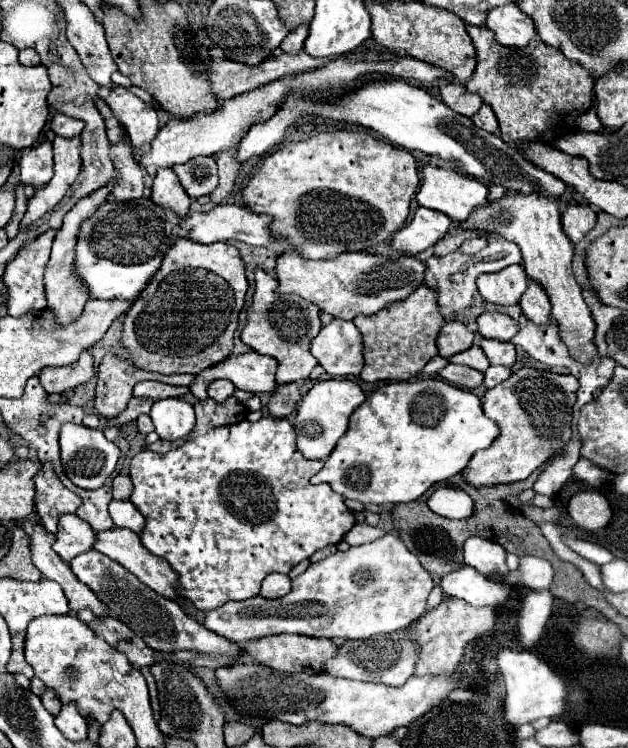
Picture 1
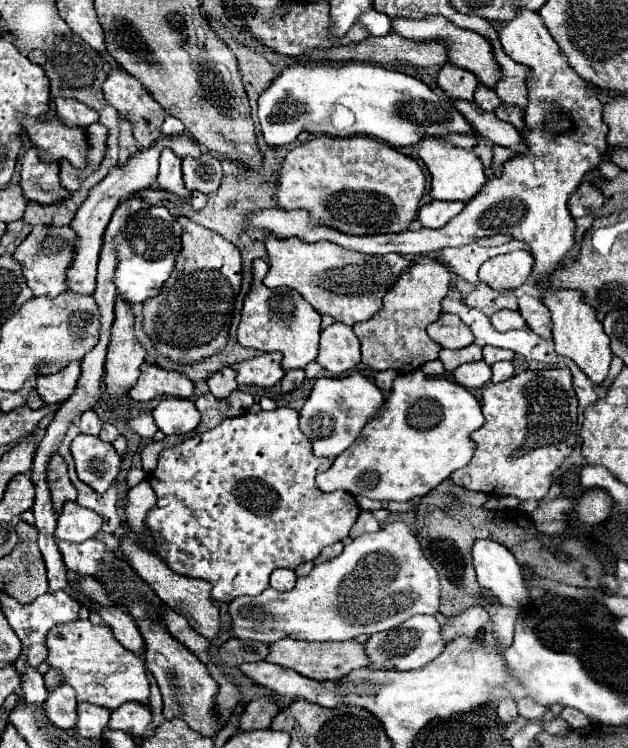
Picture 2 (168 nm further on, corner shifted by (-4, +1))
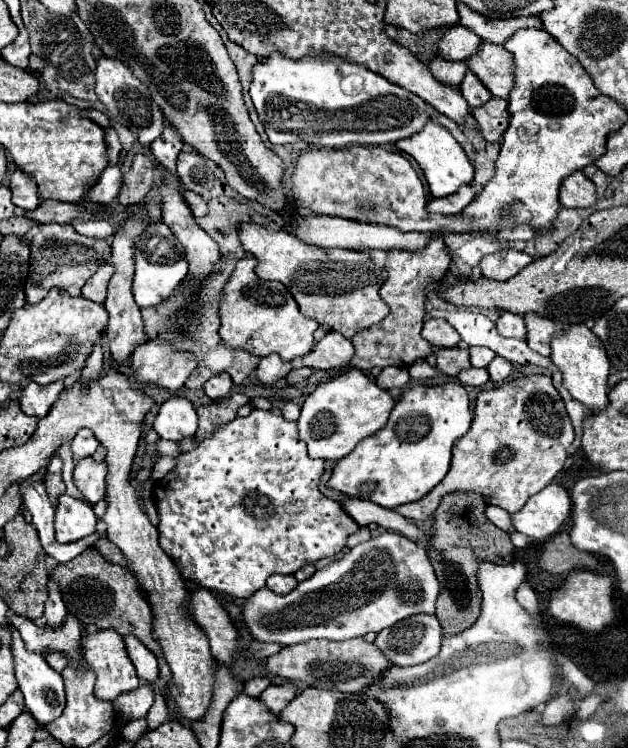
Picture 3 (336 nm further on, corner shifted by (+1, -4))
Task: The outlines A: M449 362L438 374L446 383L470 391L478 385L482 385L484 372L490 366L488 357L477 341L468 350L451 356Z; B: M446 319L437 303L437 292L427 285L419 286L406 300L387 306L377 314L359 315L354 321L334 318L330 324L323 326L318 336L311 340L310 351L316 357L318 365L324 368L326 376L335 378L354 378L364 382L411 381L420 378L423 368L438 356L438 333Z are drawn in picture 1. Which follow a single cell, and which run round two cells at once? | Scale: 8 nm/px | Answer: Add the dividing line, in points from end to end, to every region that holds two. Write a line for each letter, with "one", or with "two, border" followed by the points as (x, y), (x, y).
A: two, border (450, 363), (468, 365), (483, 373)
B: two, border (353, 321), (353, 324), (361, 334), (364, 349), (364, 363), (358, 377)

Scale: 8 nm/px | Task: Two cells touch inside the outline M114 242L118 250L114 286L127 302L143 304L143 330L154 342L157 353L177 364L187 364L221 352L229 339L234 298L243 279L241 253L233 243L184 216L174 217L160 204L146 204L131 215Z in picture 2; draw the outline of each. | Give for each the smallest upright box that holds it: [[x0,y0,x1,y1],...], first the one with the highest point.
[[114,204,182,304],[143,216,242,364]]

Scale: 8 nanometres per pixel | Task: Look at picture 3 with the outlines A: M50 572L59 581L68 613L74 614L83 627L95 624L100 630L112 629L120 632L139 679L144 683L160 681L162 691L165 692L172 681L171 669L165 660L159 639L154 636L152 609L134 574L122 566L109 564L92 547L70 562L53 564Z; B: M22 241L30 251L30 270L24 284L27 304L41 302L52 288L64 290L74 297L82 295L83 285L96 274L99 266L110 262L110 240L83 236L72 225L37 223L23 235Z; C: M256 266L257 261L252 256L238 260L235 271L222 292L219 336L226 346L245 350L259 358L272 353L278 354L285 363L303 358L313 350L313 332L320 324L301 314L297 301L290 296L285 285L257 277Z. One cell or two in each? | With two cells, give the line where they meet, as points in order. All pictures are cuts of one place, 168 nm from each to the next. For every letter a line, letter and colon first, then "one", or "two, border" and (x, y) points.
A: two, border (122, 635), (124, 633), (134, 635), (154, 655), (157, 661), (158, 680)
B: one
C: one

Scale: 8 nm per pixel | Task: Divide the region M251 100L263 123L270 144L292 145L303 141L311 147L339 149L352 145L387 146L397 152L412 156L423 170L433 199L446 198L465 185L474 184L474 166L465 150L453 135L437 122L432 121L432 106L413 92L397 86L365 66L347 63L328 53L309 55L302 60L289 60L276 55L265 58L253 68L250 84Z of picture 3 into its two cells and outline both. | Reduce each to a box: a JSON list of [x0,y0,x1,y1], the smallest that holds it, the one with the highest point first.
[[248,53,432,149],[393,122,474,199]]

